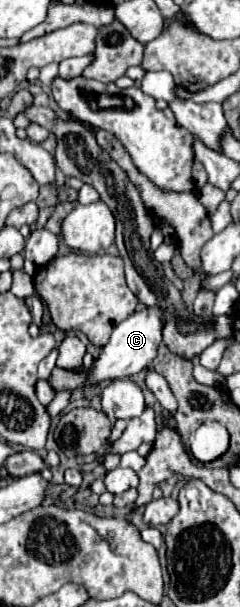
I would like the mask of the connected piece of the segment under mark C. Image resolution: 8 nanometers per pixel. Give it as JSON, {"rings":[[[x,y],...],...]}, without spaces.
{"rings":[[[141,308],[139,312],[131,314],[127,320],[123,320],[111,334],[111,340],[109,344],[101,350],[101,356],[93,362],[93,368],[91,370],[85,370],[81,374],[75,374],[75,372],[65,372],[61,368],[55,368],[53,370],[53,376],[49,380],[49,384],[59,392],[63,388],[79,388],[87,382],[101,382],[101,380],[115,380],[115,378],[127,378],[127,376],[133,376],[133,374],[139,374],[141,370],[149,368],[151,362],[155,360],[157,356],[157,348],[163,340],[163,326],[165,326],[165,320],[163,320],[163,308]]]}

